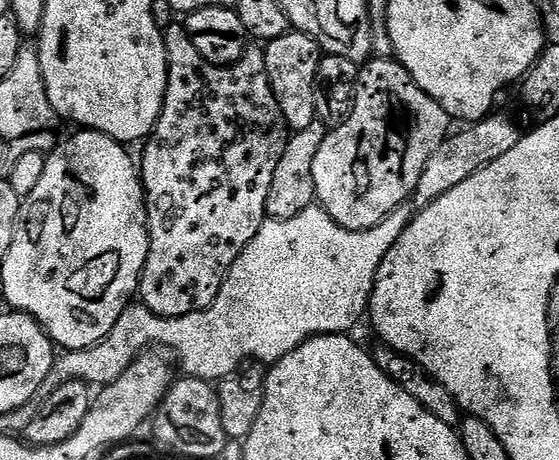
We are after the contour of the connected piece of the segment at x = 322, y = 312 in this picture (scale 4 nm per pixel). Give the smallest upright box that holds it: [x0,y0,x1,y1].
[40,205,414,395]

